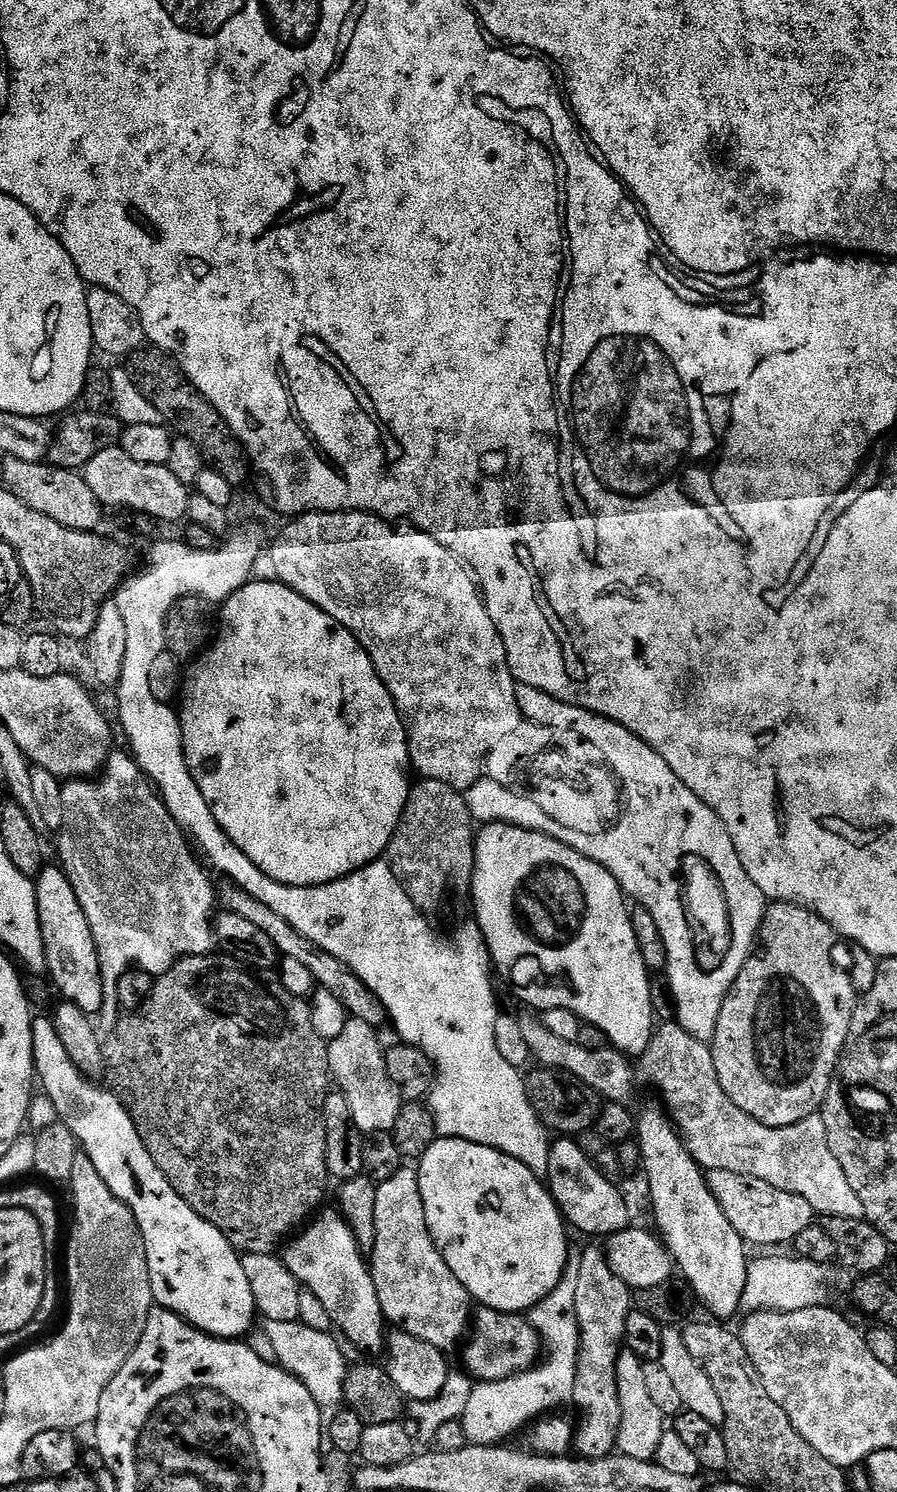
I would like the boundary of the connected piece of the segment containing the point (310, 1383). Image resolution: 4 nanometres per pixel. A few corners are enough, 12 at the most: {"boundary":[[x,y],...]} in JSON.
{"boundary":[[264,1320],[275,1363],[325,1425],[345,1407],[350,1360],[331,1331]]}

